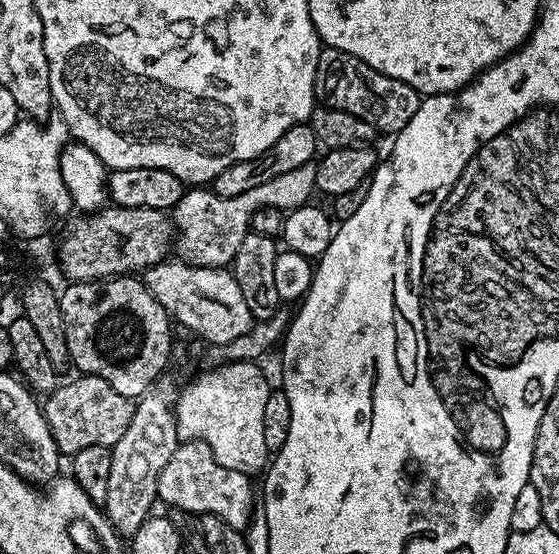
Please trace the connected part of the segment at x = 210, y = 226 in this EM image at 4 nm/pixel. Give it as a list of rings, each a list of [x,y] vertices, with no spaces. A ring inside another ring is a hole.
[[[313,164],[299,166],[299,170],[287,170],[279,178],[254,186],[235,198],[223,198],[205,186],[193,186],[185,197],[171,209],[175,229],[175,256],[178,261],[202,268],[225,268],[232,265],[243,238],[250,232],[252,216],[263,207],[292,210],[303,207],[314,199],[317,186],[317,169]]]

